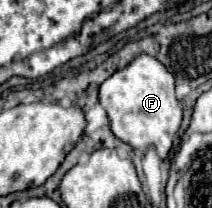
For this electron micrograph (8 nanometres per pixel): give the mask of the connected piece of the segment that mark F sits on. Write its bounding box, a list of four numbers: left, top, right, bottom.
[100,54,182,158]

